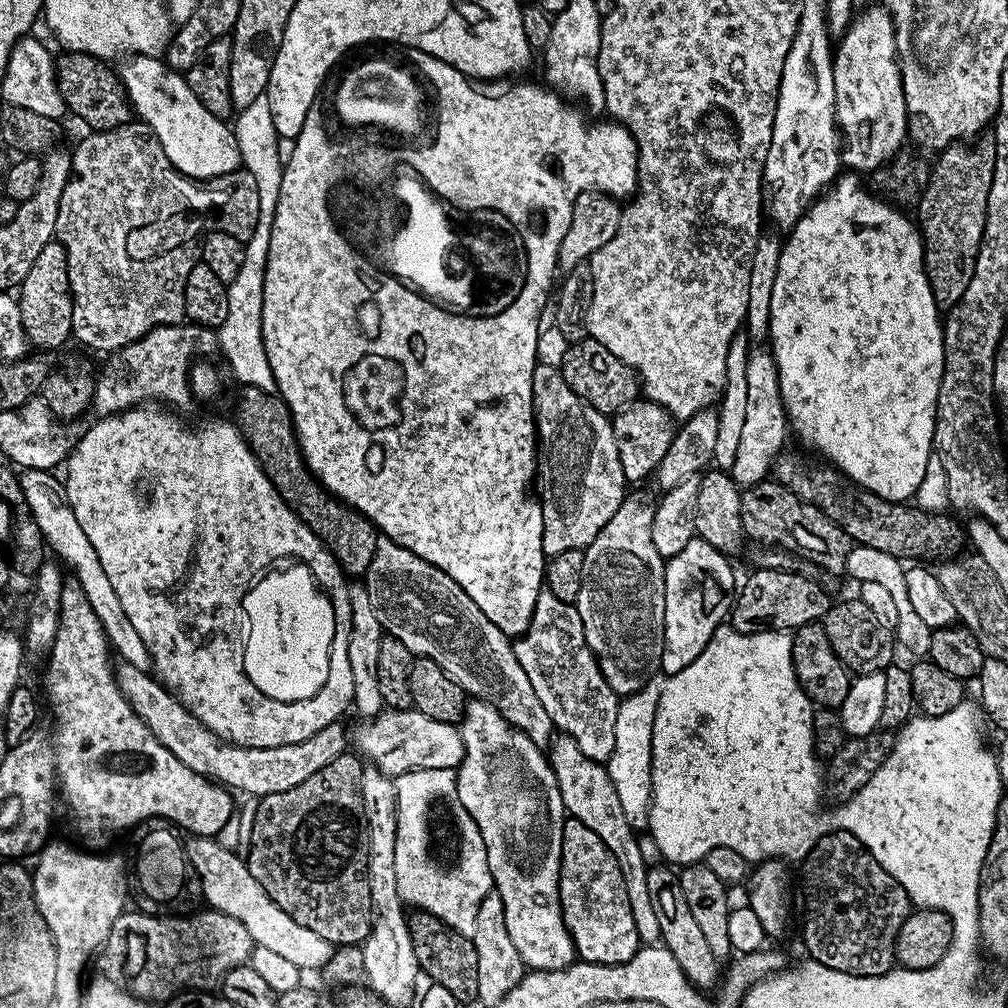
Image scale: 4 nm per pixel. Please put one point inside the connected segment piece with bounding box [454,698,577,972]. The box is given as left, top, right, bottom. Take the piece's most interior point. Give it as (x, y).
(506, 786)

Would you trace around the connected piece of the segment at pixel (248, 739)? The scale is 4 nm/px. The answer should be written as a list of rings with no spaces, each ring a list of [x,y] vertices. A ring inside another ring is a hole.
[[[137,406],[137,407],[128,409],[127,412],[118,412],[116,413],[115,416],[105,416],[103,418],[97,419],[95,421],[97,424],[94,425],[93,428],[90,429],[89,432],[86,433],[85,436],[81,438],[81,440],[79,437],[79,439],[75,441],[72,454],[71,456],[68,457],[66,461],[66,469],[68,468],[68,478],[66,477],[66,487],[68,491],[69,504],[73,508],[74,517],[77,518],[79,525],[82,526],[83,533],[85,533],[86,537],[89,538],[91,546],[94,546],[94,550],[97,551],[98,560],[99,562],[102,562],[102,567],[104,570],[106,570],[106,577],[110,578],[110,583],[112,586],[114,586],[114,591],[116,594],[118,594],[118,599],[120,602],[122,602],[122,607],[126,612],[126,616],[130,618],[131,625],[134,626],[134,629],[138,630],[138,635],[140,638],[142,638],[142,642],[146,642],[146,646],[148,647],[148,652],[150,655],[152,655],[152,668],[155,669],[156,672],[157,670],[160,671],[160,673],[158,673],[159,679],[163,681],[163,683],[167,685],[169,689],[174,690],[175,695],[179,696],[180,701],[182,701],[183,704],[186,705],[186,707],[189,708],[190,711],[192,711],[192,713],[194,714],[194,718],[198,718],[198,722],[202,722],[203,724],[205,724],[206,727],[208,727],[208,729],[212,731],[215,734],[215,736],[220,737],[220,739],[227,740],[229,744],[237,744],[238,746],[242,746],[243,748],[269,748],[270,746],[286,746],[290,742],[302,742],[306,738],[310,738],[314,734],[318,734],[318,730],[322,730],[326,726],[330,726],[331,724],[337,723],[337,721],[341,719],[340,715],[342,715],[343,712],[347,710],[347,708],[349,710],[350,705],[353,703],[353,696],[355,694],[355,682],[354,682],[354,674],[351,673],[350,658],[348,657],[348,643],[350,642],[350,636],[351,636],[351,602],[350,602],[350,598],[348,597],[349,585],[346,583],[345,573],[341,572],[339,564],[336,563],[336,560],[328,552],[328,549],[325,548],[324,545],[320,543],[320,539],[318,539],[318,537],[314,535],[314,533],[312,533],[311,530],[307,528],[307,526],[302,521],[300,521],[300,519],[297,518],[297,516],[294,515],[294,513],[290,511],[290,509],[286,506],[286,502],[278,494],[278,490],[274,490],[274,486],[266,478],[266,474],[264,473],[263,470],[261,470],[260,464],[254,458],[254,454],[250,451],[250,449],[248,449],[248,447],[246,446],[246,442],[240,436],[240,431],[237,430],[235,423],[228,421],[228,424],[227,424],[227,422],[224,420],[212,420],[209,422],[208,425],[205,426],[205,428],[192,429],[192,428],[187,428],[187,426],[184,425],[182,421],[175,420],[175,418],[172,417],[171,414],[173,415],[171,411],[161,410],[159,407],[156,407],[156,406]],[[142,470],[153,471],[153,473],[157,475],[157,482],[160,482],[160,484],[162,484],[162,488],[160,488],[160,490],[151,490],[153,494],[156,496],[156,500],[154,500],[154,504],[150,502],[150,508],[148,508],[148,510],[142,510],[142,508],[140,508],[140,499],[142,499],[146,493],[146,485],[143,480]],[[182,500],[189,500],[191,501],[191,503],[195,503],[198,506],[200,506],[200,510],[204,510],[204,516],[206,516],[206,518],[212,518],[212,514],[210,514],[210,510],[213,510],[213,512],[216,512],[220,520],[225,520],[225,523],[227,525],[230,525],[232,542],[226,542],[226,534],[224,536],[220,536],[220,538],[208,538],[208,536],[206,536],[206,564],[201,564],[201,562],[198,562],[197,568],[196,568],[196,574],[192,574],[192,576],[194,576],[194,582],[180,582],[180,584],[178,584],[178,590],[180,590],[180,592],[176,592],[176,566],[178,566],[178,562],[176,562],[176,556],[172,558],[172,562],[170,562],[170,558],[162,558],[162,556],[158,554],[158,544],[160,544],[160,548],[164,550],[162,554],[166,554],[166,548],[164,548],[164,546],[166,546],[166,530],[168,530],[168,524],[172,524],[172,520],[174,520],[174,524],[172,524],[172,526],[174,526],[174,530],[176,530],[176,518],[182,518]],[[140,526],[144,528],[144,532],[160,532],[160,534],[148,534],[148,536],[140,536]],[[279,560],[284,560],[282,562],[291,561],[292,566],[297,571],[310,570],[310,576],[313,581],[313,586],[315,587],[315,589],[323,592],[326,598],[326,601],[330,602],[330,607],[333,610],[333,614],[334,614],[334,622],[338,624],[338,632],[336,632],[336,644],[334,644],[334,654],[332,654],[332,662],[328,662],[328,682],[326,682],[326,690],[322,690],[322,694],[320,694],[320,696],[316,696],[314,700],[310,700],[310,702],[300,702],[300,704],[288,704],[288,702],[286,702],[284,698],[278,698],[278,696],[272,696],[272,694],[268,694],[266,690],[262,690],[262,688],[258,686],[258,682],[254,680],[254,668],[252,668],[252,676],[250,676],[250,672],[248,672],[248,664],[246,664],[246,658],[248,658],[248,648],[250,648],[250,638],[252,638],[252,632],[248,634],[248,638],[246,638],[244,642],[238,642],[238,638],[244,638],[246,626],[248,626],[249,622],[246,622],[246,616],[244,616],[244,612],[242,612],[242,608],[240,608],[240,606],[234,606],[234,604],[230,604],[230,602],[228,602],[228,604],[224,604],[224,600],[230,600],[230,598],[234,598],[234,596],[236,596],[237,598],[242,598],[242,594],[247,592],[248,589],[251,587],[252,581],[255,578],[260,579],[264,576],[269,576],[269,574],[272,571],[274,571],[277,565],[280,564],[278,563]]]

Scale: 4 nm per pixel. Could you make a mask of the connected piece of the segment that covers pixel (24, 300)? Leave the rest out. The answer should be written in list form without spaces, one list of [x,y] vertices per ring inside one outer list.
[[[57,239],[43,247],[30,272],[18,287],[18,303],[29,345],[60,348],[72,336],[72,291],[66,266],[66,250]]]

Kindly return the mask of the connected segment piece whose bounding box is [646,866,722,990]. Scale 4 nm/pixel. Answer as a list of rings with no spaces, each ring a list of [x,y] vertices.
[[[649,867],[646,874],[646,887],[650,893],[650,902],[654,906],[654,915],[658,917],[658,930],[663,947],[674,954],[678,966],[686,974],[686,978],[701,990],[715,989],[722,976],[722,964],[710,954],[710,946],[706,946],[706,937],[693,917],[690,905],[682,895],[679,875],[671,867]]]

